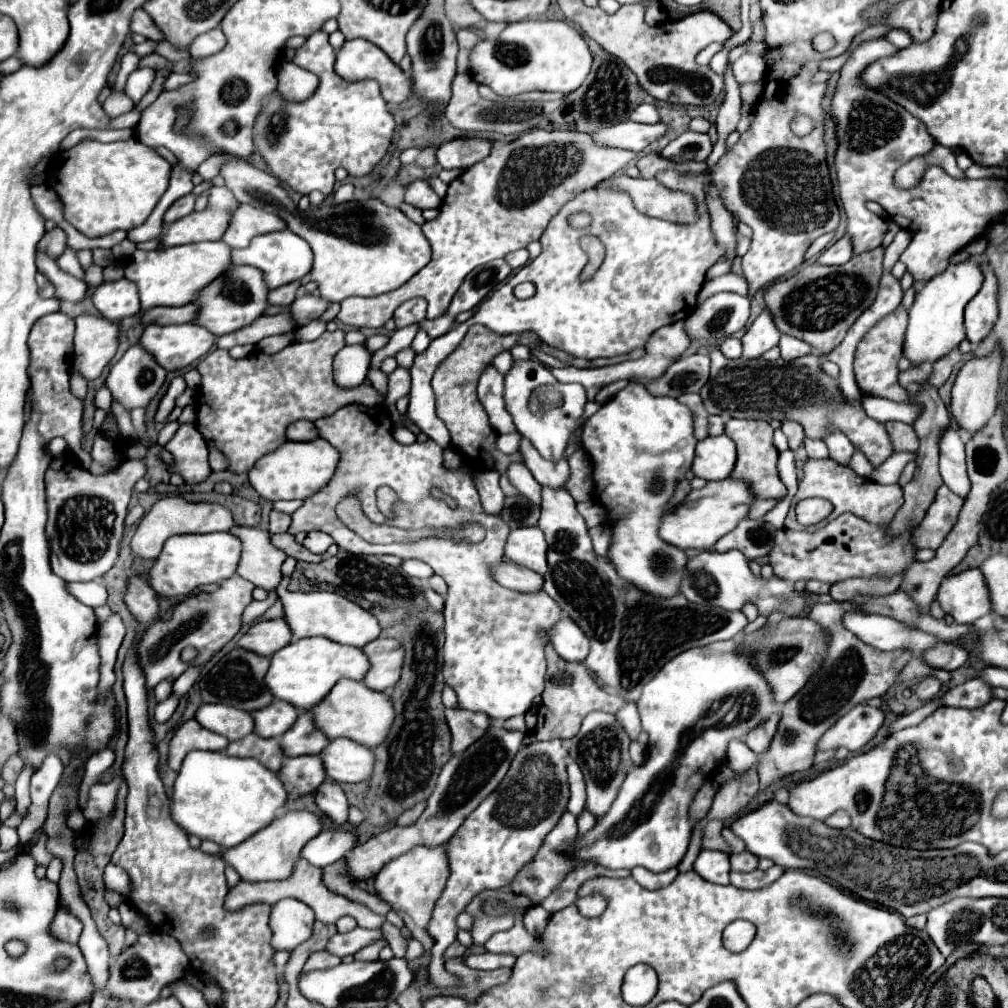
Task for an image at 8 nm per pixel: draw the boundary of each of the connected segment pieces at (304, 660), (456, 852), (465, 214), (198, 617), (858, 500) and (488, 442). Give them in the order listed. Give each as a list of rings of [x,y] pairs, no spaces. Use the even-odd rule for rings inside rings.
[[[308,637],[308,639],[292,641],[276,655],[272,655],[272,663],[264,681],[268,683],[268,689],[272,691],[272,695],[276,695],[276,699],[288,701],[300,711],[304,711],[318,705],[330,693],[336,681],[344,677],[362,681],[368,669],[370,669],[370,661],[360,647],[340,645],[326,637]]]
[[[562,739],[534,741],[532,745],[522,745],[520,751],[516,753],[516,757],[512,759],[510,771],[506,773],[506,777],[502,779],[498,789],[494,793],[490,793],[470,813],[470,817],[460,825],[456,835],[446,845],[450,875],[448,875],[448,881],[446,881],[446,887],[444,887],[442,895],[438,897],[438,901],[434,905],[432,919],[428,923],[428,933],[434,941],[434,945],[432,945],[432,963],[430,963],[430,979],[438,987],[452,987],[452,985],[458,983],[458,979],[454,975],[448,975],[448,971],[444,971],[444,959],[440,959],[444,955],[446,947],[456,941],[456,933],[458,933],[456,917],[470,905],[470,901],[480,891],[500,889],[500,887],[506,887],[508,883],[512,883],[514,877],[518,875],[518,871],[524,865],[532,863],[532,859],[536,857],[536,853],[538,853],[540,845],[544,843],[546,835],[556,827],[558,819],[566,811],[566,805],[568,805],[568,777],[566,777],[566,761],[564,761],[566,755],[568,755],[568,751],[562,745]]]
[[[532,129],[510,143],[494,143],[492,153],[468,167],[458,179],[454,179],[448,185],[448,193],[440,205],[440,213],[436,219],[426,221],[422,225],[422,233],[432,245],[432,261],[420,269],[412,279],[408,279],[402,287],[384,293],[380,297],[348,297],[340,303],[338,319],[352,327],[382,327],[396,307],[400,307],[404,301],[412,297],[424,297],[428,301],[428,319],[440,317],[454,293],[458,291],[464,277],[478,265],[486,265],[492,259],[500,259],[510,251],[524,249],[528,243],[538,241],[542,231],[546,229],[548,221],[560,211],[560,207],[570,201],[576,193],[584,189],[592,189],[604,179],[610,179],[620,169],[624,169],[630,161],[636,159],[636,153],[616,147],[600,147],[594,143],[590,133],[580,131],[544,131],[544,129]]]
[[[232,575],[216,591],[196,593],[176,603],[172,619],[156,621],[138,643],[140,665],[146,675],[148,689],[154,689],[162,679],[178,679],[186,671],[186,667],[202,665],[218,649],[222,649],[240,631],[240,617],[246,605],[252,601],[252,589],[252,583],[238,575]],[[184,647],[194,647],[198,651],[196,659],[192,659],[190,663],[180,659]]]
[[[808,459],[806,461],[806,465],[804,465],[804,479],[798,485],[798,493],[796,493],[796,497],[792,501],[792,507],[788,511],[788,517],[784,521],[784,527],[786,529],[802,529],[800,523],[796,521],[794,505],[800,499],[806,499],[806,497],[822,497],[822,499],[828,499],[834,505],[834,513],[828,519],[834,519],[834,517],[842,515],[844,511],[848,511],[848,513],[854,513],[854,515],[866,519],[868,523],[874,523],[874,525],[888,525],[892,521],[892,517],[896,515],[896,511],[904,503],[900,485],[872,483],[870,479],[858,477],[852,469],[840,467],[838,463],[832,463],[832,459],[820,459],[820,461]]]
[[[472,325],[466,333],[466,337],[462,339],[462,343],[444,359],[444,363],[436,369],[436,375],[432,379],[432,387],[434,387],[434,393],[436,393],[436,411],[438,411],[438,417],[446,423],[448,431],[450,431],[450,437],[452,437],[452,445],[454,447],[462,447],[464,449],[464,461],[466,463],[474,463],[474,467],[484,467],[484,469],[496,469],[502,477],[500,477],[500,485],[502,485],[502,491],[504,493],[518,493],[516,487],[510,485],[510,481],[506,479],[504,475],[504,469],[508,467],[510,461],[522,461],[518,453],[514,455],[504,455],[504,453],[498,453],[496,451],[496,431],[492,431],[490,423],[488,423],[488,415],[484,411],[484,407],[480,407],[480,401],[476,399],[476,383],[478,383],[478,377],[480,377],[480,371],[492,363],[492,359],[502,353],[502,351],[508,351],[512,349],[516,343],[524,343],[528,347],[538,347],[570,365],[576,365],[576,367],[604,367],[604,365],[616,365],[620,361],[628,361],[640,359],[645,354],[644,349],[636,349],[628,355],[622,355],[618,359],[578,359],[578,357],[572,357],[564,351],[558,351],[558,349],[552,349],[548,347],[546,343],[542,343],[538,339],[536,333],[530,333],[530,331],[524,331],[524,333],[514,333],[514,335],[498,335],[494,331],[490,331],[488,327],[484,325]]]

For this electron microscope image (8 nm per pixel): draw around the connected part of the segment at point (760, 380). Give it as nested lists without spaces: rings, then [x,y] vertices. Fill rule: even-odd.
[[[710,351],[712,369],[710,379],[702,387],[700,395],[704,407],[712,415],[720,415],[724,419],[790,419],[798,421],[806,437],[824,439],[830,431],[842,431],[856,449],[860,449],[872,467],[880,467],[894,451],[890,435],[884,423],[868,417],[862,409],[860,401],[848,403],[838,387],[838,381],[822,371],[822,359],[818,355],[804,355],[794,361],[766,361],[758,359],[726,359],[722,351]]]

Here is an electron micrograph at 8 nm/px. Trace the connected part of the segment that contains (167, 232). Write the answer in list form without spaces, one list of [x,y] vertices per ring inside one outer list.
[[[212,187],[208,197],[208,209],[200,213],[194,211],[170,225],[164,225],[160,249],[198,241],[218,241],[228,227],[228,211],[232,211],[232,207],[222,207],[220,187]]]

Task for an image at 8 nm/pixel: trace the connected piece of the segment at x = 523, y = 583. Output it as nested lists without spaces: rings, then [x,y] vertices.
[[[500,563],[498,567],[492,569],[492,577],[500,581],[504,587],[520,593],[536,593],[544,585],[542,575],[514,563]]]

